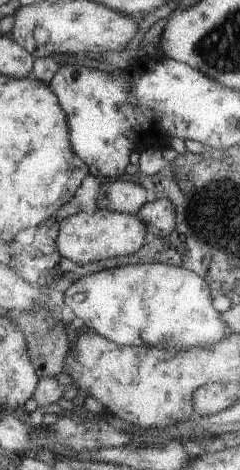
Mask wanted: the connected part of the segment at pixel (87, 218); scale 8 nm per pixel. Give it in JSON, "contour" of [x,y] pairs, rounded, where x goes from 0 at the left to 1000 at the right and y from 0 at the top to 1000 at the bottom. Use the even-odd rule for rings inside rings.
{"contour":[[[404,443],[388,453],[329,451],[254,466],[242,494],[233,523],[263,551],[338,564],[558,540],[604,521],[617,487],[567,457]]]}

